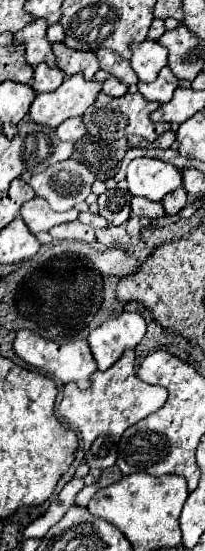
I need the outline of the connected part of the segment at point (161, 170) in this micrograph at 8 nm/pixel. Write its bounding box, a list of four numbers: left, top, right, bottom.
[127,157,181,201]

